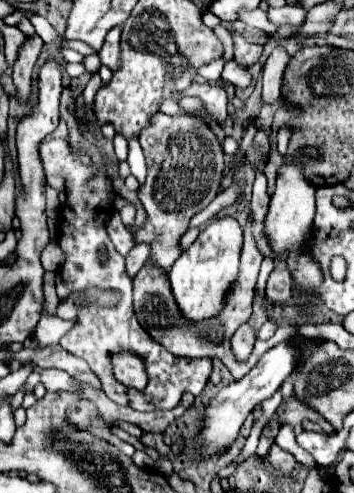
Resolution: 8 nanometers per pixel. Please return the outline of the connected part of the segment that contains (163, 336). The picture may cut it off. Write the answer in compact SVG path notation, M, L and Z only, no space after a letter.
M249 212L247 222L245 222L245 244L243 244L243 252L241 252L241 264L239 264L239 274L235 278L235 282L231 284L227 296L225 296L225 306L217 316L211 316L207 320L199 320L193 322L187 316L183 316L183 312L179 310L167 272L159 266L155 266L153 262L145 262L143 268L137 272L137 276L133 278L133 306L135 306L135 316L139 320L139 324L151 334L151 338L155 338L165 350L169 350L175 356L185 356L185 358L219 358L233 374L235 380L243 378L259 360L255 354L247 360L247 362L237 362L235 356L231 354L231 346L229 340L231 336L237 332L237 328L241 324L247 324L247 320L251 318L251 306L253 306L253 298L255 298L255 282L257 282L257 274L259 274L259 266L263 262L263 254L257 250L255 246L255 238L253 238L253 216Z

